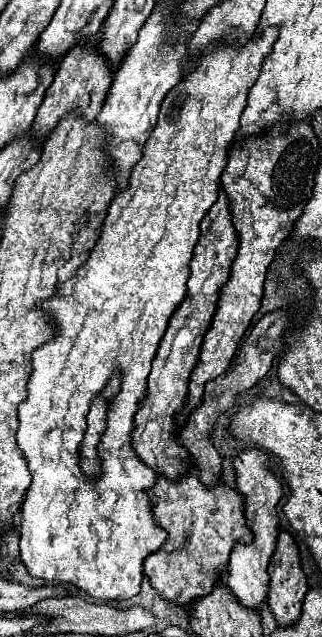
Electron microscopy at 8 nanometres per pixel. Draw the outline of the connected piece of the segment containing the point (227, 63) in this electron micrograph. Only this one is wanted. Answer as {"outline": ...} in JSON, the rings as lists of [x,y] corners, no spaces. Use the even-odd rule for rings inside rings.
{"outline":[[[266,27],[258,39],[250,37],[250,41],[246,41],[246,45],[240,47],[240,49],[234,49],[234,47],[222,45],[222,43],[212,45],[212,47],[206,49],[204,57],[198,59],[196,71],[190,73],[184,81],[180,81],[172,91],[168,91],[168,95],[166,95],[166,99],[162,103],[160,115],[158,115],[156,129],[152,131],[150,139],[144,145],[144,157],[132,169],[130,187],[126,191],[120,191],[114,197],[114,201],[110,203],[108,213],[106,213],[106,219],[104,219],[104,225],[102,225],[100,239],[94,245],[94,249],[90,251],[88,261],[78,269],[76,277],[72,277],[68,283],[62,283],[60,285],[60,289],[56,291],[56,297],[54,299],[44,301],[44,311],[48,311],[50,317],[54,319],[54,323],[58,327],[58,335],[56,335],[56,339],[52,339],[50,343],[38,347],[32,353],[32,369],[34,371],[32,371],[30,381],[28,381],[28,399],[18,407],[20,429],[18,429],[18,435],[16,435],[18,447],[20,447],[20,451],[22,451],[22,455],[24,455],[26,463],[28,463],[28,471],[30,471],[30,477],[32,477],[32,485],[30,485],[30,489],[26,493],[26,501],[24,501],[24,507],[22,507],[22,519],[24,521],[20,525],[20,559],[22,559],[24,567],[30,571],[32,577],[40,577],[44,581],[70,583],[70,585],[86,591],[94,599],[118,599],[118,601],[120,599],[132,599],[134,595],[140,593],[140,583],[144,579],[142,561],[146,559],[146,555],[158,551],[164,545],[164,541],[166,541],[166,531],[162,531],[154,523],[154,517],[152,517],[152,511],[150,511],[150,499],[148,499],[148,493],[146,493],[146,489],[156,483],[156,475],[154,475],[152,469],[148,469],[136,457],[136,453],[130,447],[130,441],[132,441],[130,435],[132,435],[132,429],[134,429],[134,415],[136,415],[136,409],[138,409],[140,401],[144,399],[146,379],[148,379],[148,373],[150,373],[150,363],[152,363],[152,359],[156,355],[156,349],[158,349],[158,343],[160,343],[160,339],[162,339],[162,335],[164,335],[164,331],[168,327],[170,315],[176,311],[176,307],[186,297],[186,281],[190,277],[188,263],[192,259],[192,251],[194,251],[194,245],[196,245],[198,235],[200,235],[200,221],[204,219],[204,215],[208,213],[208,209],[212,207],[212,203],[216,203],[216,199],[218,199],[220,175],[222,175],[222,171],[224,171],[224,167],[228,163],[228,151],[232,147],[230,141],[234,139],[234,133],[240,127],[240,115],[242,115],[242,111],[248,105],[248,91],[250,91],[252,83],[256,83],[264,59],[272,53],[272,45],[274,45],[276,37],[278,37],[278,31],[274,27]],[[114,371],[120,371],[122,373],[122,391],[110,403],[108,427],[106,427],[106,433],[102,435],[102,441],[98,445],[98,453],[102,457],[102,475],[96,477],[96,479],[88,479],[82,473],[82,469],[80,469],[78,445],[82,443],[84,433],[86,433],[86,415],[90,411],[90,403],[106,387],[106,383],[108,383],[108,379],[112,377]]]}

